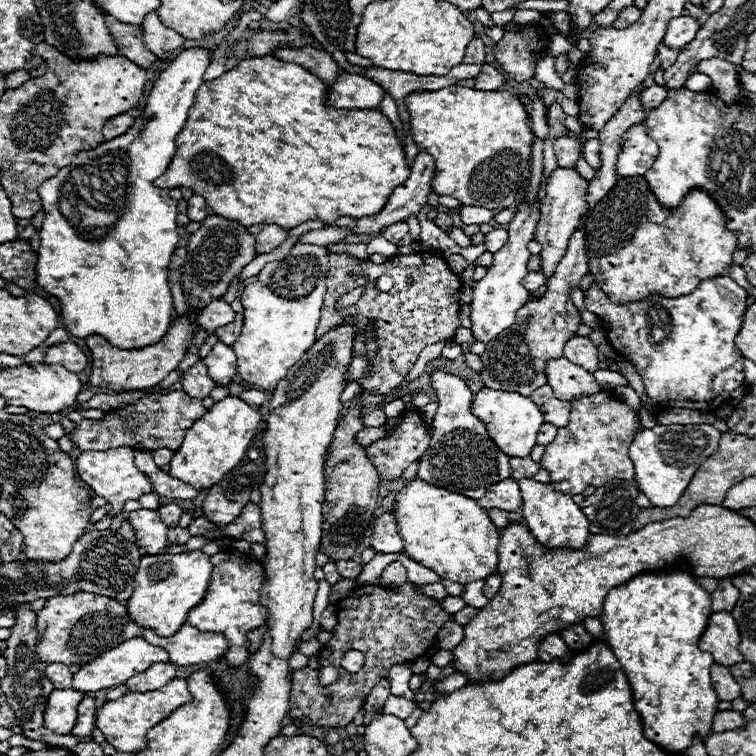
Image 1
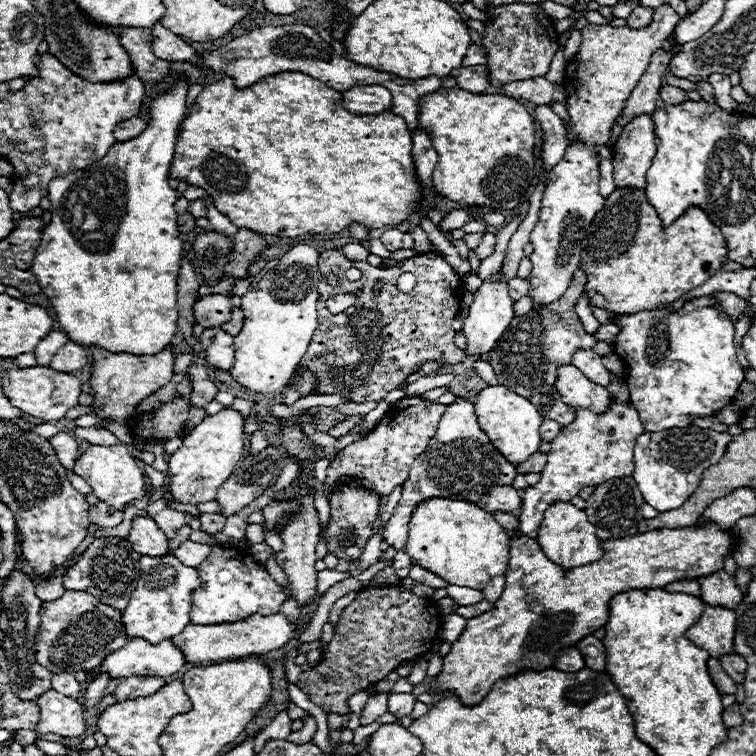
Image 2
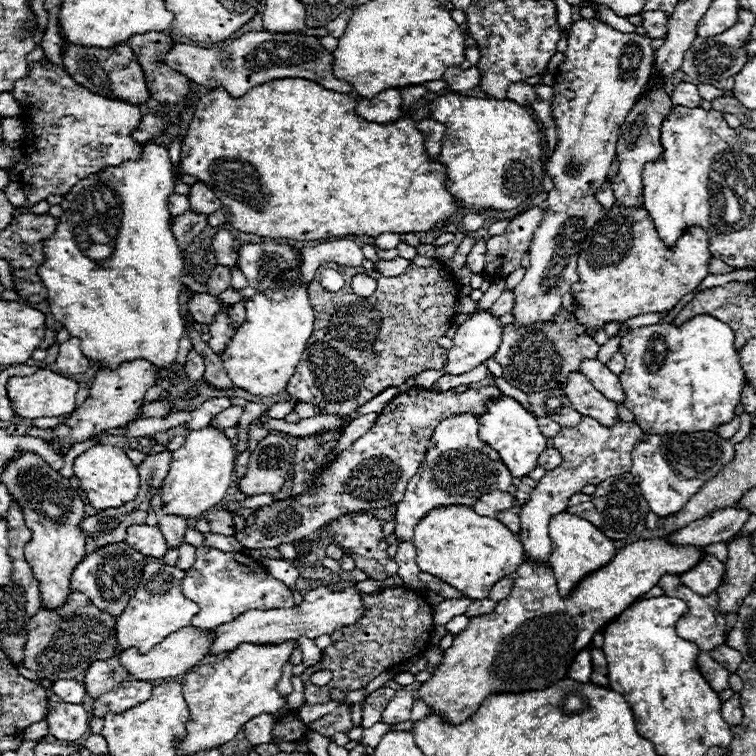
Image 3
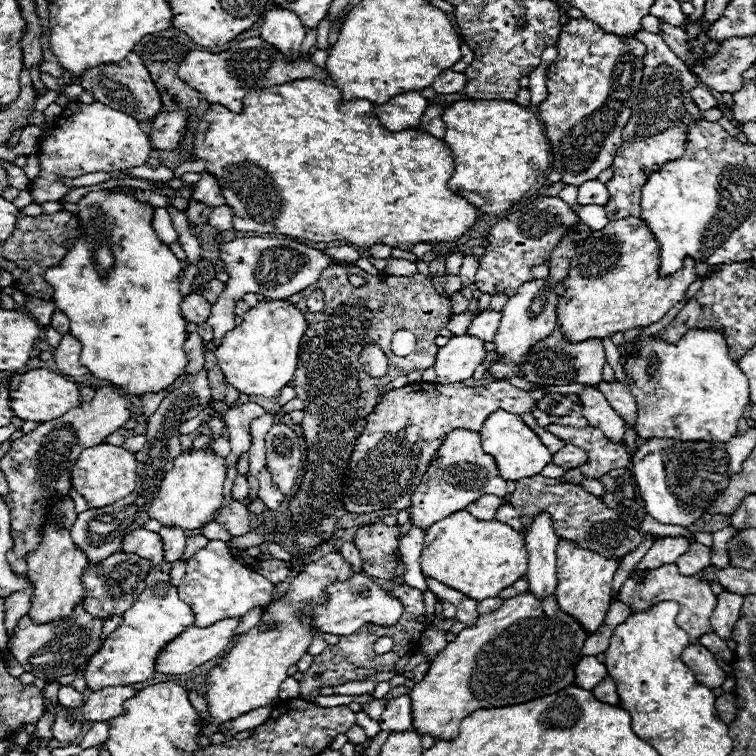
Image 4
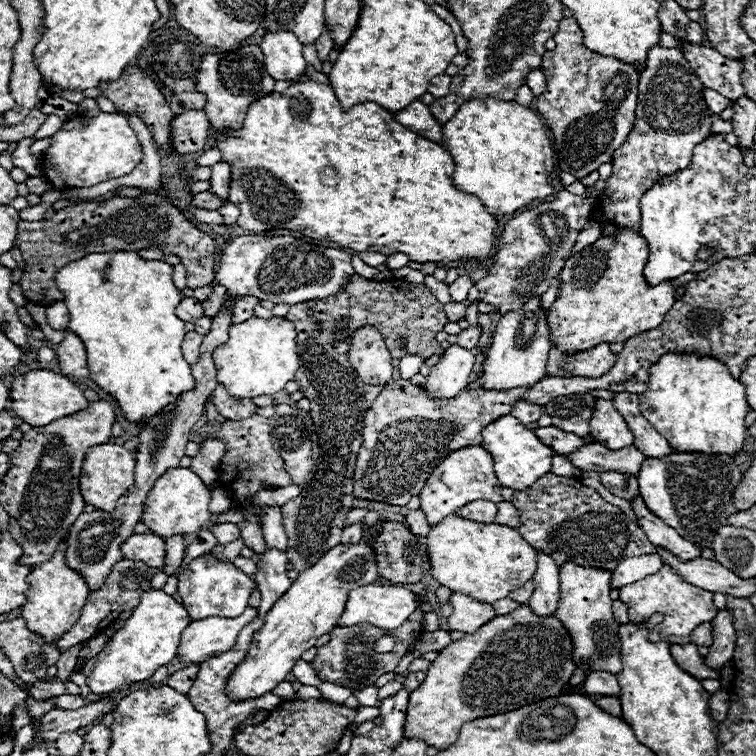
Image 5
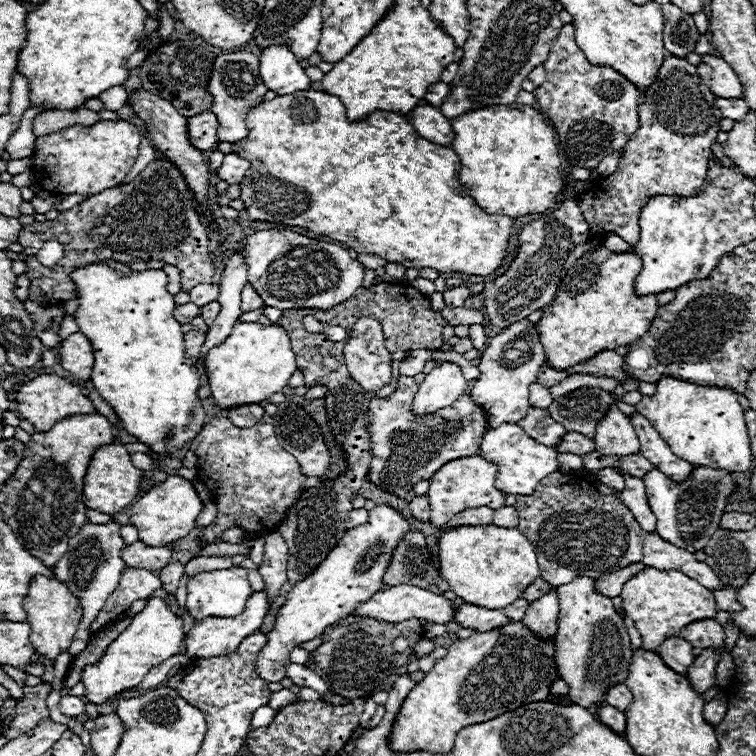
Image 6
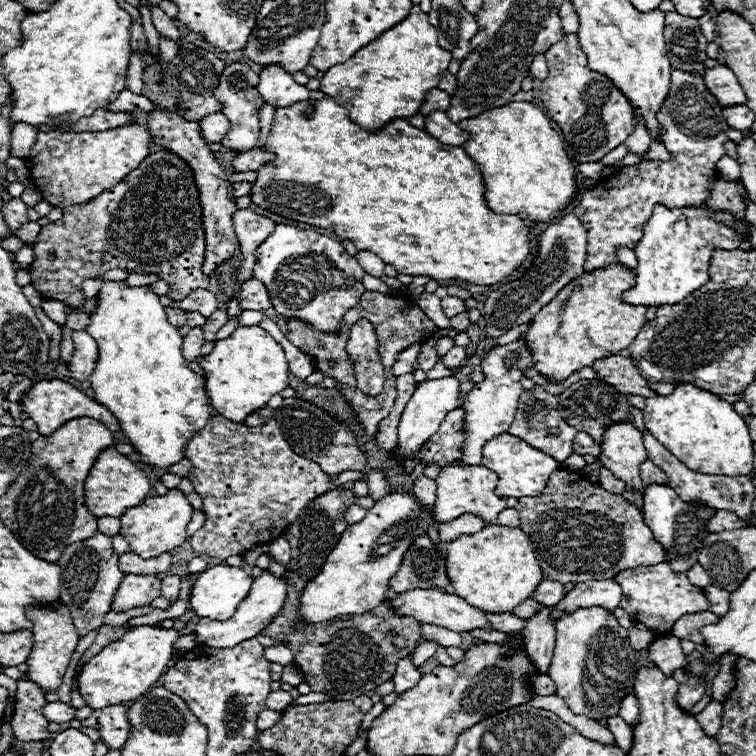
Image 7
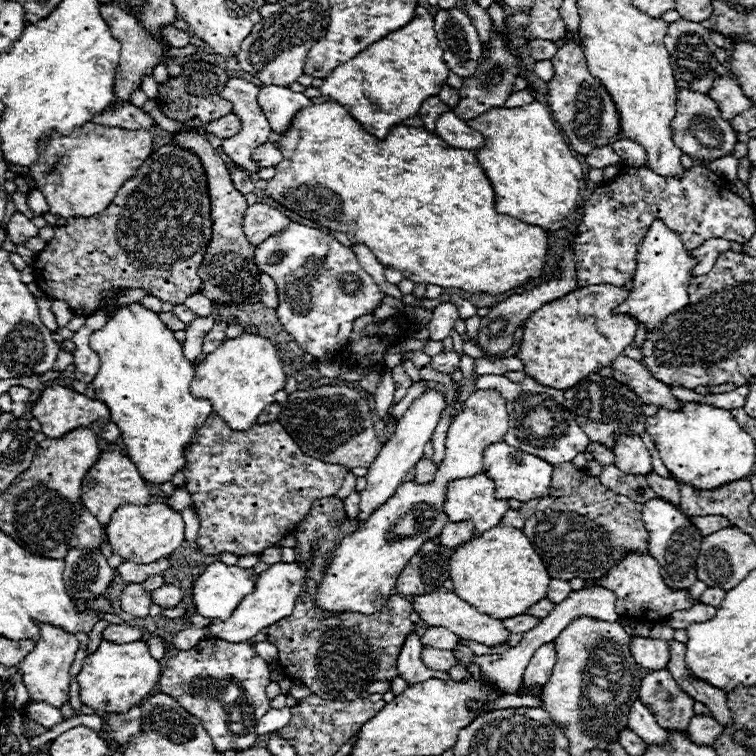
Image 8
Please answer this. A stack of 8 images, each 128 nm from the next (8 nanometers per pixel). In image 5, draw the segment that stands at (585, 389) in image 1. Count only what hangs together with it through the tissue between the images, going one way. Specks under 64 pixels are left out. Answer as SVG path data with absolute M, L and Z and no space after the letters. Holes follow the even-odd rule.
M596 400L590 430L594 440L608 450L620 450L634 444L634 434L630 432L622 414L612 406L610 400Z

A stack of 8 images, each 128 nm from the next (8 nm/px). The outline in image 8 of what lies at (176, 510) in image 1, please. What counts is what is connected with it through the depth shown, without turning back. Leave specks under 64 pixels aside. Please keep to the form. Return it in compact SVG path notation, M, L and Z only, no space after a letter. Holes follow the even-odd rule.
M164 584L152 594L152 600L162 608L174 608L182 602L182 592L174 584Z

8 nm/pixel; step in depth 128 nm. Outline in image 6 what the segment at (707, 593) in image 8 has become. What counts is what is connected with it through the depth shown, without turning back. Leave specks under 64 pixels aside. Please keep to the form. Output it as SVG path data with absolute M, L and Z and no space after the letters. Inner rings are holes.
M720 588L720 590L712 590L714 598L716 598L716 612L740 612L742 606L736 600L736 588Z

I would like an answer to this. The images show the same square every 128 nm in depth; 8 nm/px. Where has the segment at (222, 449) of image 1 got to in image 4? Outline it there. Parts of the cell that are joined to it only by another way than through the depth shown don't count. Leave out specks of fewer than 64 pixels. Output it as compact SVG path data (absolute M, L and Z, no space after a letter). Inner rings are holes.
M186 450L174 458L174 466L166 472L160 490L150 506L150 518L158 520L162 526L176 526L180 530L202 528L212 522L222 506L224 488L224 458L206 454L204 450Z

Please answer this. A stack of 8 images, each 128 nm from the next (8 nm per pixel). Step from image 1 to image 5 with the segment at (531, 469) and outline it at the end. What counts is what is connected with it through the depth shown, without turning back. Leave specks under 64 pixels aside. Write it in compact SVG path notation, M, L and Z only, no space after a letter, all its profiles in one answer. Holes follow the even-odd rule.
M586 444L582 446L582 450L568 454L568 458L574 466L582 470L594 470L594 472L618 470L634 476L640 472L642 462L646 460L644 454L634 446L626 446L622 450L608 450L600 444Z

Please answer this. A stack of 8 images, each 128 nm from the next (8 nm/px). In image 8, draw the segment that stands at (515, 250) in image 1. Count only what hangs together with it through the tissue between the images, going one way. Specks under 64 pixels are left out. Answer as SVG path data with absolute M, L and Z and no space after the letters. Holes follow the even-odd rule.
M428 390L420 398L414 400L414 404L406 410L406 414L402 418L398 418L392 438L384 444L384 448L380 450L380 456L368 468L368 474L366 474L368 484L360 492L360 514L354 522L366 522L372 516L374 510L378 510L388 498L394 496L394 492L400 486L400 482L404 480L406 472L412 466L416 466L416 462L424 456L424 446L430 440L430 436L432 436L432 432L434 432L434 428L440 420L440 414L442 414L444 406L446 406L444 396L434 392L434 390Z

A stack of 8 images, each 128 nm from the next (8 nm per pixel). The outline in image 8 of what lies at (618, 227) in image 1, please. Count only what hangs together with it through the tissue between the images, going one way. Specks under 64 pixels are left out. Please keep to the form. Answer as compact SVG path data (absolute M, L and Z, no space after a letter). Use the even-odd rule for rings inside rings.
M586 286L530 314L524 322L524 336L516 352L516 358L524 364L524 374L544 386L568 390L588 374L610 366L610 362L632 344L638 328L634 318L612 314L626 298L628 292L618 286Z

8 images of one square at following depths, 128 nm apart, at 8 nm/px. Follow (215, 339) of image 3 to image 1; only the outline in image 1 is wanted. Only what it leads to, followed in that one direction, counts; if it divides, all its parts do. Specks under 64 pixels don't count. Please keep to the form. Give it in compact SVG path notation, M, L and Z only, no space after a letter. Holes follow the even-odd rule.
M218 340L210 354L202 360L208 368L210 378L214 378L214 382L218 382L218 386L230 384L232 378L236 376L236 354L232 350L232 346L224 344L222 340Z

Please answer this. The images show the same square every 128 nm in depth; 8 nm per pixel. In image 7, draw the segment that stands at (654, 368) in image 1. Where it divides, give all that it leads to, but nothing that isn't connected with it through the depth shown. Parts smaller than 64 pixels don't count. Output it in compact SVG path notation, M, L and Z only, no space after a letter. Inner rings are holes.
M680 384L670 396L648 398L642 414L648 432L690 470L714 476L748 476L752 472L754 442L730 402L692 384Z

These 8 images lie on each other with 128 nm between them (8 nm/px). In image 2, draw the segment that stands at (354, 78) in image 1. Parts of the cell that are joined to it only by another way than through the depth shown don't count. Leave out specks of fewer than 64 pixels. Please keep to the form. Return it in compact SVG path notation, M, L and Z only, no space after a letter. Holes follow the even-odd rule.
M372 84L372 86L356 86L348 92L342 92L344 108L352 114L362 114L362 116L372 116L372 114L382 114L392 108L392 94L390 90Z

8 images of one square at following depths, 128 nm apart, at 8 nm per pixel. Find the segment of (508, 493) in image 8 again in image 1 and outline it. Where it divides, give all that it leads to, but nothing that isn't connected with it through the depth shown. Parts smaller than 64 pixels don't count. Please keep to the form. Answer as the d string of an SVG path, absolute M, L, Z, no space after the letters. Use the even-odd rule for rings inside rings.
M482 388L480 392L474 394L472 410L474 410L474 416L478 416L478 418L482 418L482 422L486 422L486 428L488 428L492 442L506 456L514 456L514 458L530 456L532 448L536 446L536 436L538 436L544 420L542 420L542 412L528 396L522 396L518 392Z

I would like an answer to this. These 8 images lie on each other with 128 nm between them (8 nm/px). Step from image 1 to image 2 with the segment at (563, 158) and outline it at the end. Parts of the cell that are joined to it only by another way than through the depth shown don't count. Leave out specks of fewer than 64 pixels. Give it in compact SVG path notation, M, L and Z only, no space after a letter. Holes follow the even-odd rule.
M536 106L536 122L540 124L542 130L542 142L544 142L542 162L544 162L544 175L548 177L554 164L562 160L562 154L566 152L570 142L566 138L564 122L560 120L558 114L552 112L550 106Z

